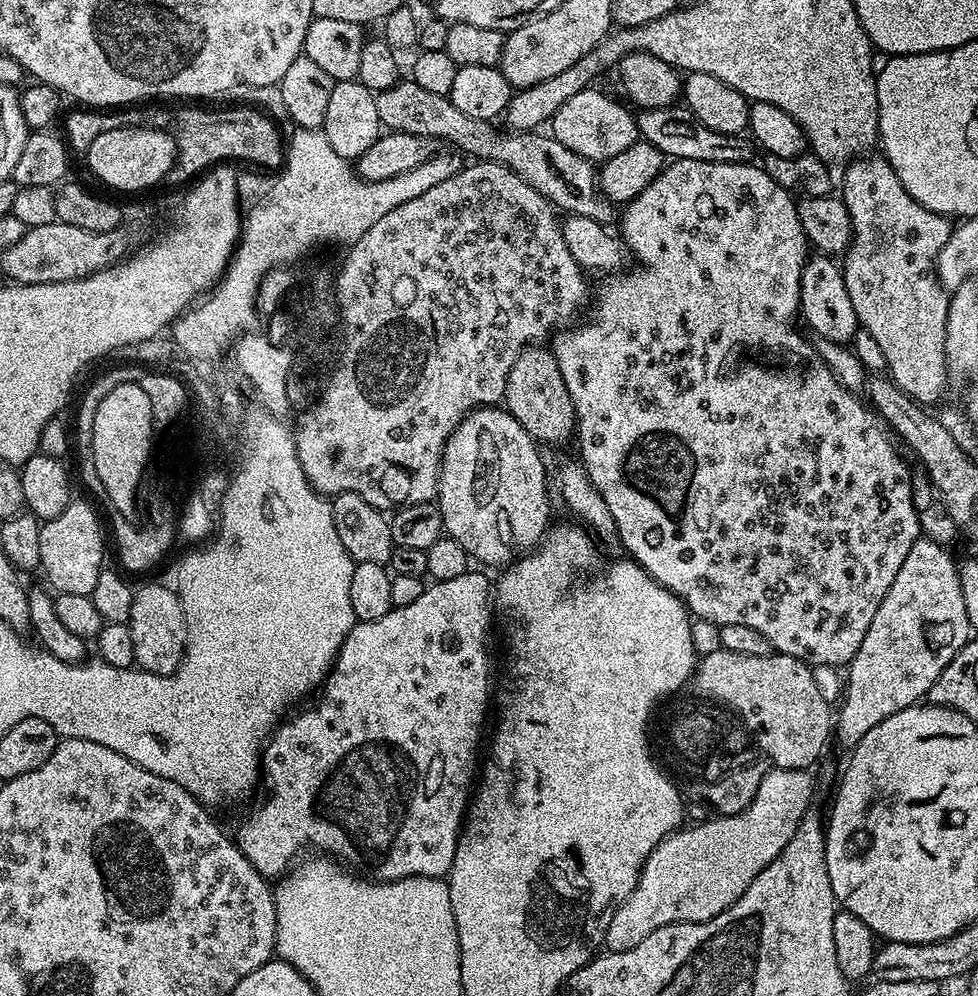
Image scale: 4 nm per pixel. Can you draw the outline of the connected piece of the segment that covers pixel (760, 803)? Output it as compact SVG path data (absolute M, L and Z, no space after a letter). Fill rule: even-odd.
M773 767L766 778L762 778L762 786L758 786L754 802L750 802L750 806L746 806L746 810L740 814L713 815L712 820L704 820L693 828L681 827L667 836L650 854L650 858L646 858L636 889L611 909L603 947L609 952L630 950L630 946L638 946L642 938L654 934L654 930L662 926L706 922L742 898L746 886L750 886L750 882L754 882L754 878L758 878L758 874L762 874L762 870L770 866L778 854L782 854L782 846L794 838L798 822L802 822L802 818L810 811L811 804L808 803L812 800L812 780L808 775L802 768Z

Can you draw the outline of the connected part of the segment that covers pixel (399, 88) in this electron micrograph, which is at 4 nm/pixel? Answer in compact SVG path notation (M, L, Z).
M411 78L401 79L400 83L390 86L390 90L375 93L375 98L378 106L378 118L387 131L405 132L415 136L431 136L437 142L445 140L450 144L448 146L455 146L461 153L468 156L470 154L477 161L489 160L495 164L505 164L511 172L521 176L530 186L534 186L534 190L541 192L548 199L548 203L559 209L561 213L585 216L597 220L598 223L605 226L611 225L611 220L613 223L614 205L600 191L597 165L593 161L582 158L582 154L574 154L574 150L562 146L562 142L555 140L552 135L544 133L543 136L543 131L540 130L534 132L503 130L504 132L499 132L493 121L475 120L470 118L470 114L462 114L462 110L458 110L458 106L454 106L454 102L448 97L442 94L430 94L430 90L422 90L422 86L418 86Z

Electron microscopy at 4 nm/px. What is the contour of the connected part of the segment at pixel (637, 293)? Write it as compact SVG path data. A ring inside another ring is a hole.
M672 160L665 163L662 171L632 201L623 205L621 212L624 213L621 216L619 213L618 216L618 224L620 220L618 236L634 257L635 262L637 260L640 263L640 268L630 273L629 276L626 276L627 274L609 275L605 279L608 281L601 286L600 293L596 296L596 309L593 310L592 317L585 324L577 323L575 327L568 326L559 331L551 339L550 351L556 356L558 370L562 370L562 382L566 382L566 390L570 390L570 402L574 402L578 440L580 436L579 463L583 465L586 475L593 483L594 490L598 490L599 494L602 494L607 509L610 510L614 522L617 523L623 551L636 563L643 566L663 588L676 595L693 617L709 620L718 625L738 622L742 626L751 626L754 630L758 630L758 634L762 634L762 638L766 638L772 649L781 656L793 656L809 666L821 664L824 668L836 668L839 664L841 666L851 664L854 654L858 654L858 646L862 646L862 638L866 638L866 630L870 630L870 621L874 618L874 610L878 610L878 606L882 606L882 598L886 598L886 590L890 590L890 582L894 582L894 577L898 575L898 569L902 567L902 562L906 562L906 554L910 554L910 546L914 546L914 542L921 539L920 514L912 501L914 472L913 469L908 469L907 462L896 453L896 448L892 445L893 437L884 421L857 393L846 391L838 383L834 374L830 374L830 370L826 370L822 358L814 351L806 336L804 340L803 334L792 325L795 320L798 320L800 279L804 262L810 255L810 245L802 230L802 222L798 222L798 210L793 193L778 186L778 182L774 182L774 178L770 178L770 174L766 174L763 167L756 165L755 168L754 165L755 163L752 162L723 164L722 162L702 162L701 160Z

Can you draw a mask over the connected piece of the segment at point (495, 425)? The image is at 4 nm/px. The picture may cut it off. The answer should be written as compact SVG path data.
M500 406L475 408L444 443L435 503L442 514L445 533L452 536L473 561L507 566L531 552L544 539L550 527L548 476L544 473L544 460L539 450L531 434Z

